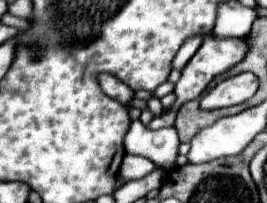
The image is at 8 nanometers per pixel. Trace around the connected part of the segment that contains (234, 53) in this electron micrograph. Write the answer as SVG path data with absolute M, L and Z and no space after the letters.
M212 34L204 36L202 46L192 56L192 60L184 66L180 80L176 82L176 104L172 106L174 112L188 102L198 98L206 86L228 68L238 64L248 50L244 38L214 38Z

